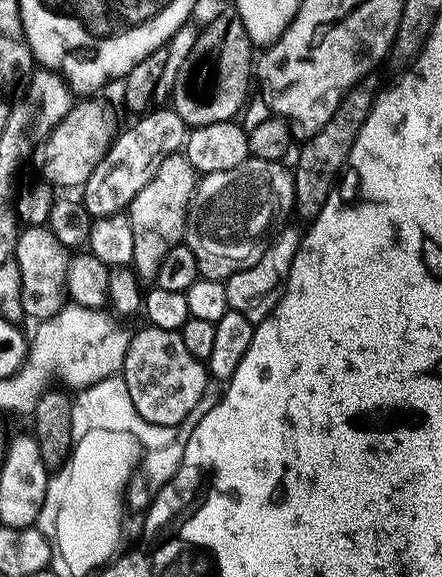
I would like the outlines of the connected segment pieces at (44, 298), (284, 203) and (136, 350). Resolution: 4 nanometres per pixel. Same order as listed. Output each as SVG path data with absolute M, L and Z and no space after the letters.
M28 226L17 235L16 238L16 261L18 262L18 270L20 271L20 304L24 308L24 316L30 318L33 316L33 321L39 322L48 320L54 314L58 314L61 308L66 304L66 285L68 283L68 261L70 259L70 252L67 252L65 241L58 239L48 226Z
M249 158L234 166L234 170L210 172L199 177L184 219L182 243L194 250L194 258L198 258L198 270L203 279L226 282L234 274L254 266L254 262L258 262L258 258L262 258L262 254L270 247L274 234L289 223L288 212L290 216L294 208L294 176L284 166L278 160Z
M144 326L141 332L131 333L122 375L126 390L130 390L130 402L134 402L134 410L138 410L138 414L142 414L146 422L167 428L175 428L181 424L186 414L190 414L190 410L194 410L194 406L198 406L205 399L204 391L210 385L210 373L205 361L194 358L194 354L186 350L186 342L182 342L180 333L151 326Z

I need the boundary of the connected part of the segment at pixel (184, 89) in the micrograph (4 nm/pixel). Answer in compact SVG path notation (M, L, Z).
M229 10L223 16L214 18L214 22L203 25L196 41L188 51L188 57L175 69L176 81L172 84L172 100L170 107L176 111L178 118L192 128L210 126L214 122L222 122L239 117L240 107L248 96L248 79L254 76L254 45L246 34L246 26L242 26L235 11Z

